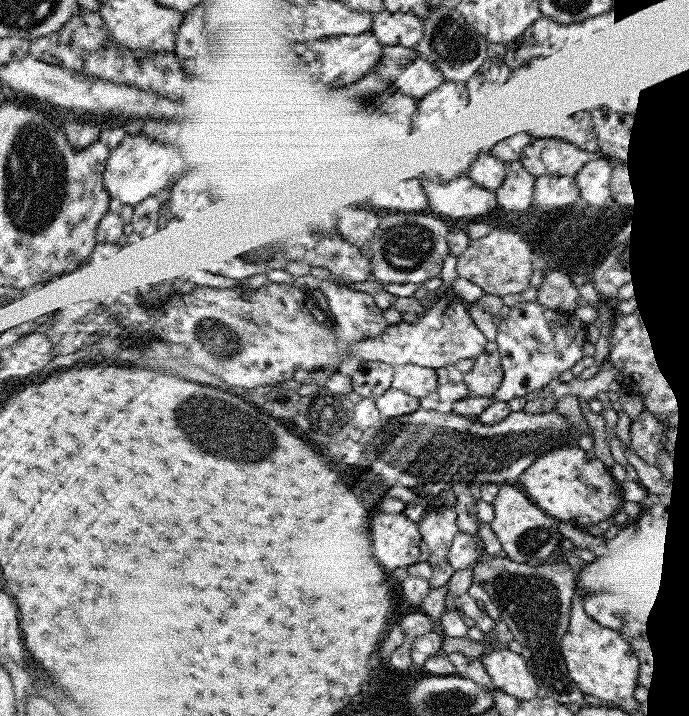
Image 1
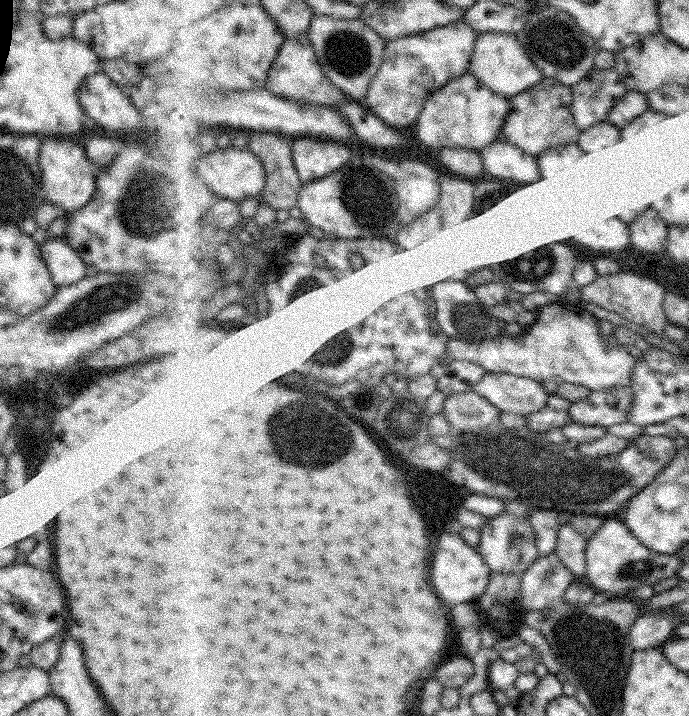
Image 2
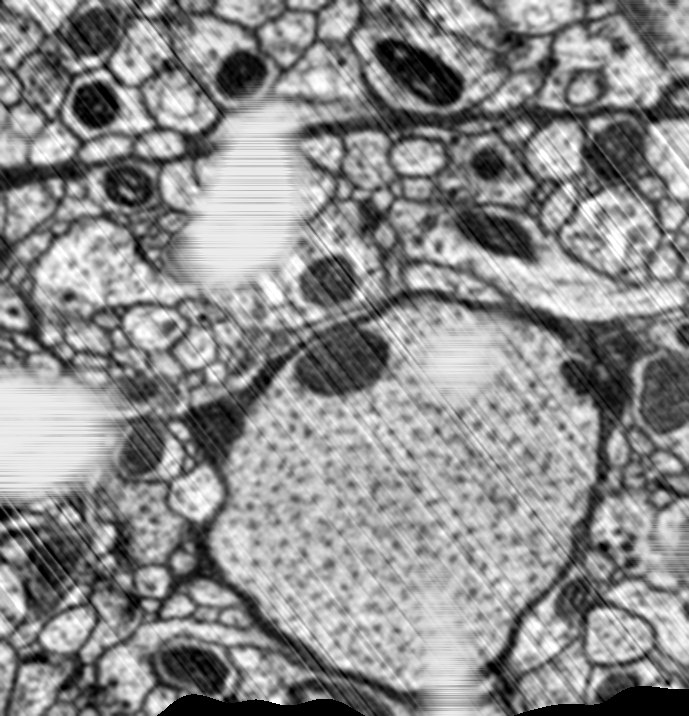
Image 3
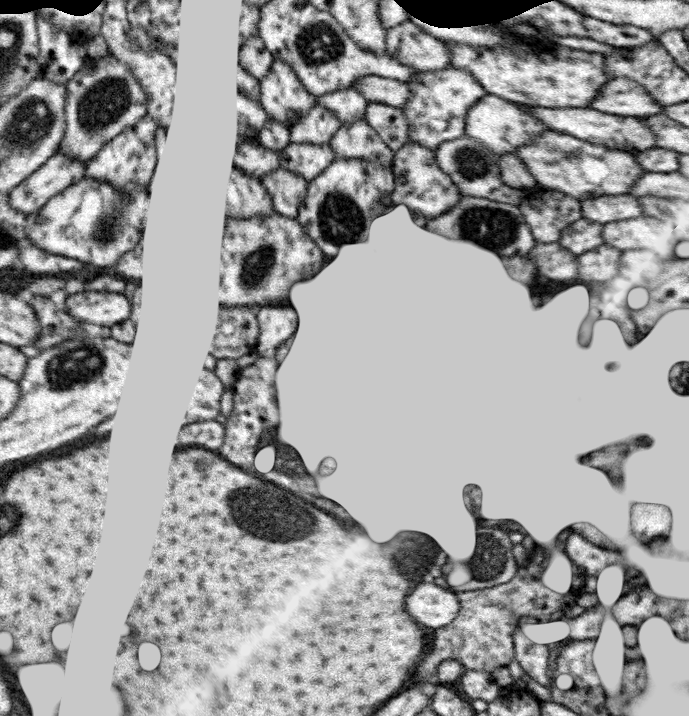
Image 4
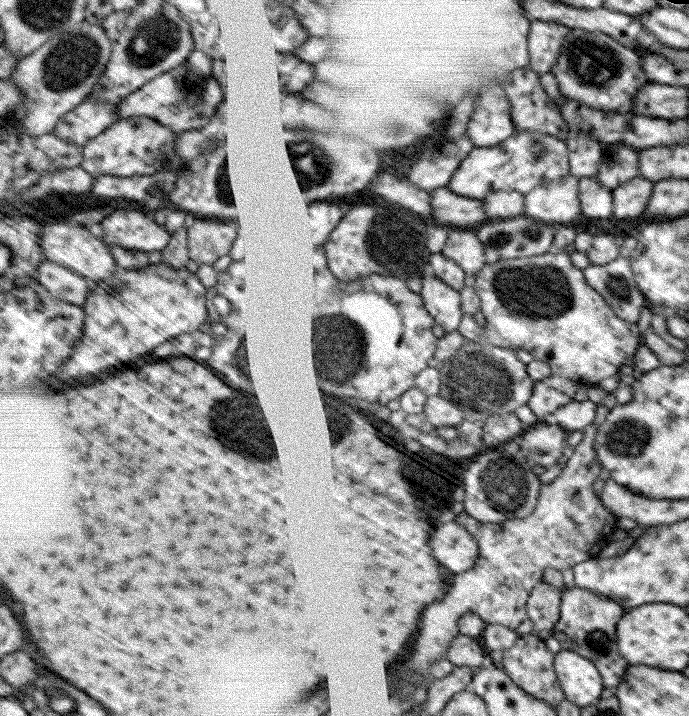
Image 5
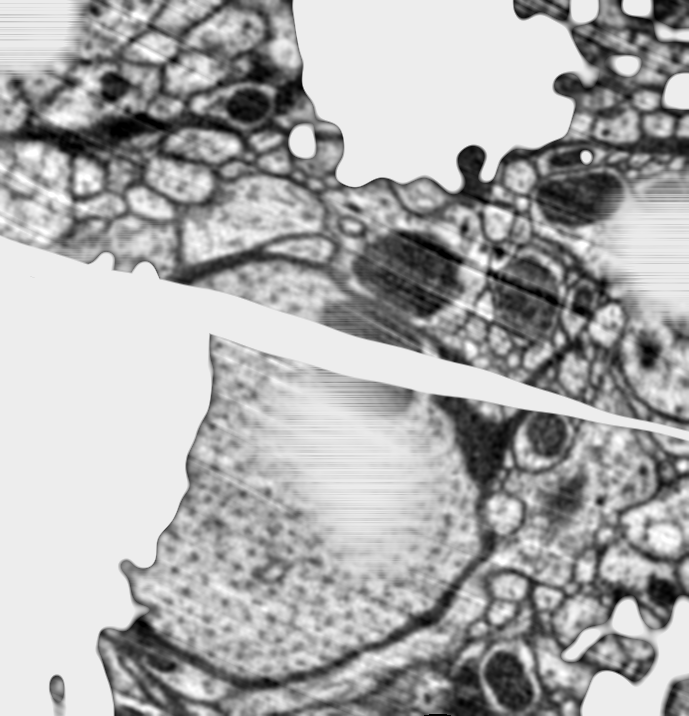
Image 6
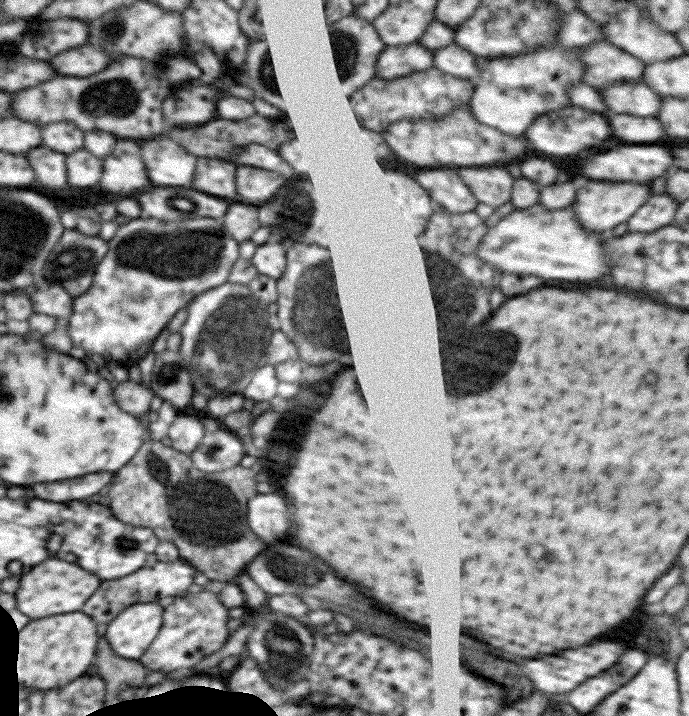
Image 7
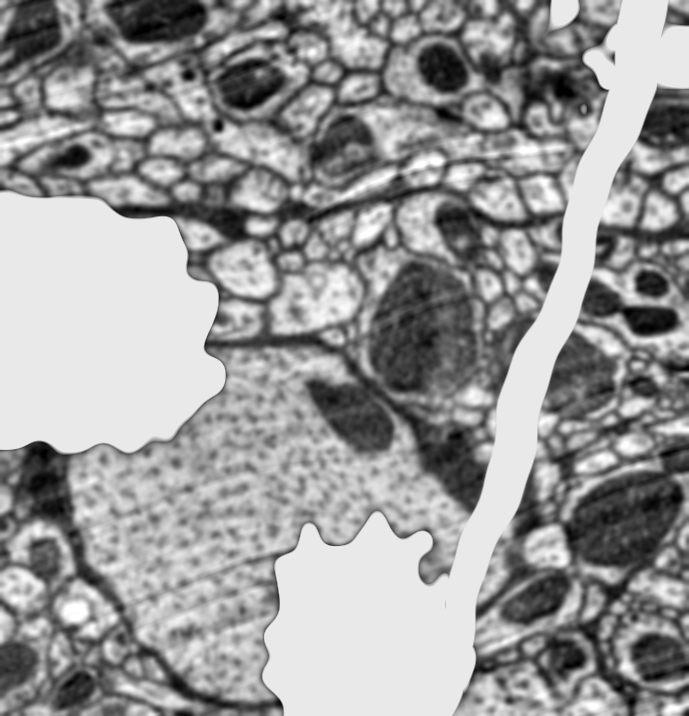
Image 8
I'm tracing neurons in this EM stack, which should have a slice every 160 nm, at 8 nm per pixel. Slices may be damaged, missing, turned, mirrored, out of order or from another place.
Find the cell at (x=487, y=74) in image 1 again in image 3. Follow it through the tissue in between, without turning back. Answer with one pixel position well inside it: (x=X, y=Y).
(x=44, y=83)

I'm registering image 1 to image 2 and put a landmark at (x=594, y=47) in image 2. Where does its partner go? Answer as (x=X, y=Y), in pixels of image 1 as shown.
(x=479, y=49)

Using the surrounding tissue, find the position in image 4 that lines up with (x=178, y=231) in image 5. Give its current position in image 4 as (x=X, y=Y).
(x=127, y=308)

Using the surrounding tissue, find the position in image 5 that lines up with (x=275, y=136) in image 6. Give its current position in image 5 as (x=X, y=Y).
(x=182, y=227)

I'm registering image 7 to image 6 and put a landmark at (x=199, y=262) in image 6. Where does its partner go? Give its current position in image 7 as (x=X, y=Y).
(x=619, y=280)

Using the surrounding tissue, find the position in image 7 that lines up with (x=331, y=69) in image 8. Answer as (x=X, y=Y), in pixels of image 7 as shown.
(x=444, y=40)

